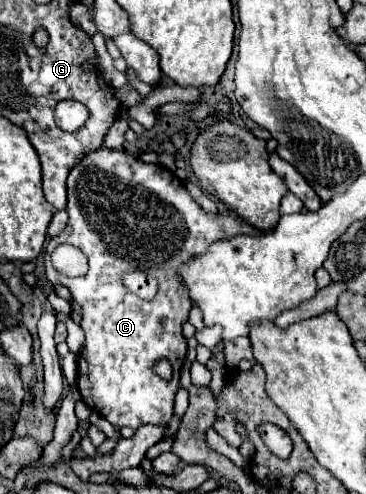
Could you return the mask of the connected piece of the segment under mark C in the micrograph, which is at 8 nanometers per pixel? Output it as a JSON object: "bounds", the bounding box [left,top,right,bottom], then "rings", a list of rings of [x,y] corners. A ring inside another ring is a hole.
{"bounds":[44,149,262,429],"rings":[[[96,149],[94,153],[88,153],[70,171],[66,207],[70,211],[68,225],[58,237],[52,237],[50,243],[46,245],[44,263],[46,263],[46,277],[50,279],[50,283],[68,287],[74,301],[82,307],[80,325],[86,333],[84,351],[80,351],[78,355],[78,391],[82,395],[82,401],[90,409],[106,417],[114,427],[138,429],[140,425],[146,425],[146,423],[168,425],[172,419],[174,395],[180,386],[182,361],[186,359],[186,339],[182,335],[182,325],[184,321],[188,321],[188,313],[192,307],[186,287],[178,281],[176,269],[178,265],[190,261],[190,257],[196,257],[198,253],[206,251],[218,239],[244,235],[244,233],[260,235],[262,231],[254,229],[248,223],[244,231],[244,219],[238,217],[234,211],[206,213],[190,197],[190,193],[184,189],[182,181],[174,173],[170,173],[168,169],[160,165],[142,163],[124,151],[112,151],[112,149]],[[60,243],[72,243],[88,257],[90,269],[86,275],[66,277],[52,267],[50,253]],[[136,269],[152,273],[152,277],[158,281],[160,289],[154,301],[138,301],[138,297],[132,297],[130,293],[126,293],[120,275],[124,271],[136,271]],[[160,357],[166,357],[174,367],[174,377],[170,381],[160,379],[152,371],[154,361]]]}

